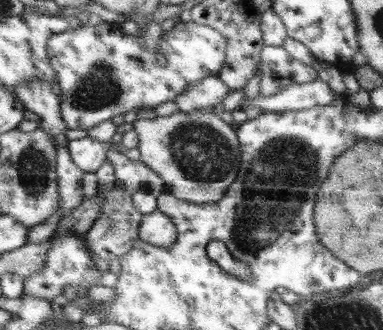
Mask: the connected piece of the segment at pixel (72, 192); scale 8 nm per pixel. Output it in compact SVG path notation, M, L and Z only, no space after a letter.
M59 144L56 149L56 175L61 199L58 209L62 214L60 219L64 219L84 199L82 193L84 172L73 163L66 144Z

